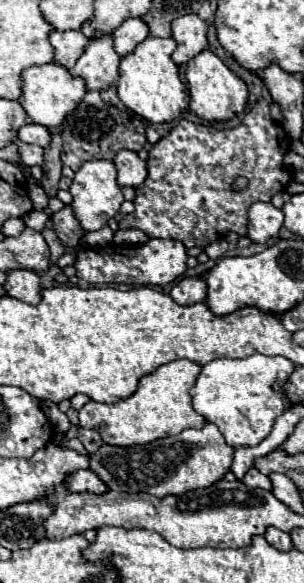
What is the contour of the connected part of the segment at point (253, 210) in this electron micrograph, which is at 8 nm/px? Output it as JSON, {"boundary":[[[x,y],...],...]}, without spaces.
{"boundary":[[[256,202],[250,206],[248,212],[248,238],[256,244],[266,244],[268,240],[278,236],[278,230],[282,228],[284,216],[278,208],[274,208],[270,202]]]}

